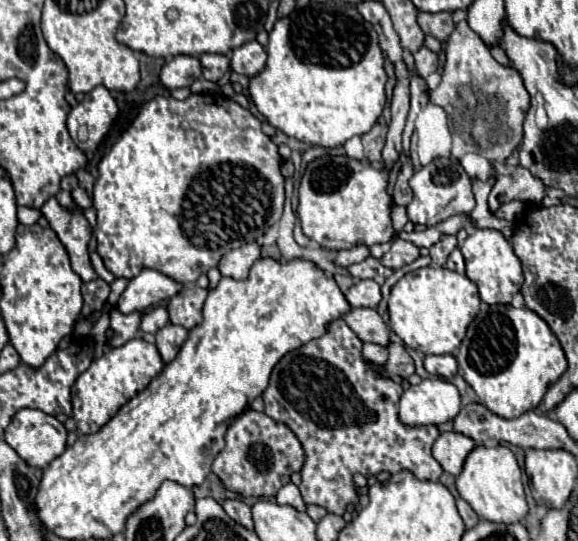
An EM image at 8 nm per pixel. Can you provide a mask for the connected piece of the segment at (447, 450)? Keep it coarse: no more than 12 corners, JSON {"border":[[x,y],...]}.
{"border":[[442,432],[432,456],[446,472],[458,476],[476,446],[464,434]]}

